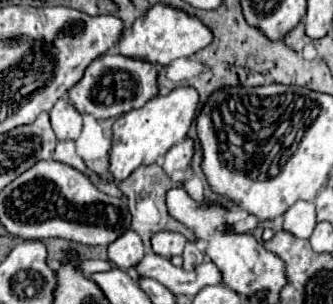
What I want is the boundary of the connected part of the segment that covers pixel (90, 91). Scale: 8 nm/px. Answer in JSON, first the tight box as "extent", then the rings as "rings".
{"extent":[67,55,157,119],"rings":[[[101,55],[87,69],[85,75],[67,91],[69,103],[79,113],[89,113],[95,119],[109,119],[131,109],[143,107],[157,95],[157,67],[139,59],[123,55]]]}

